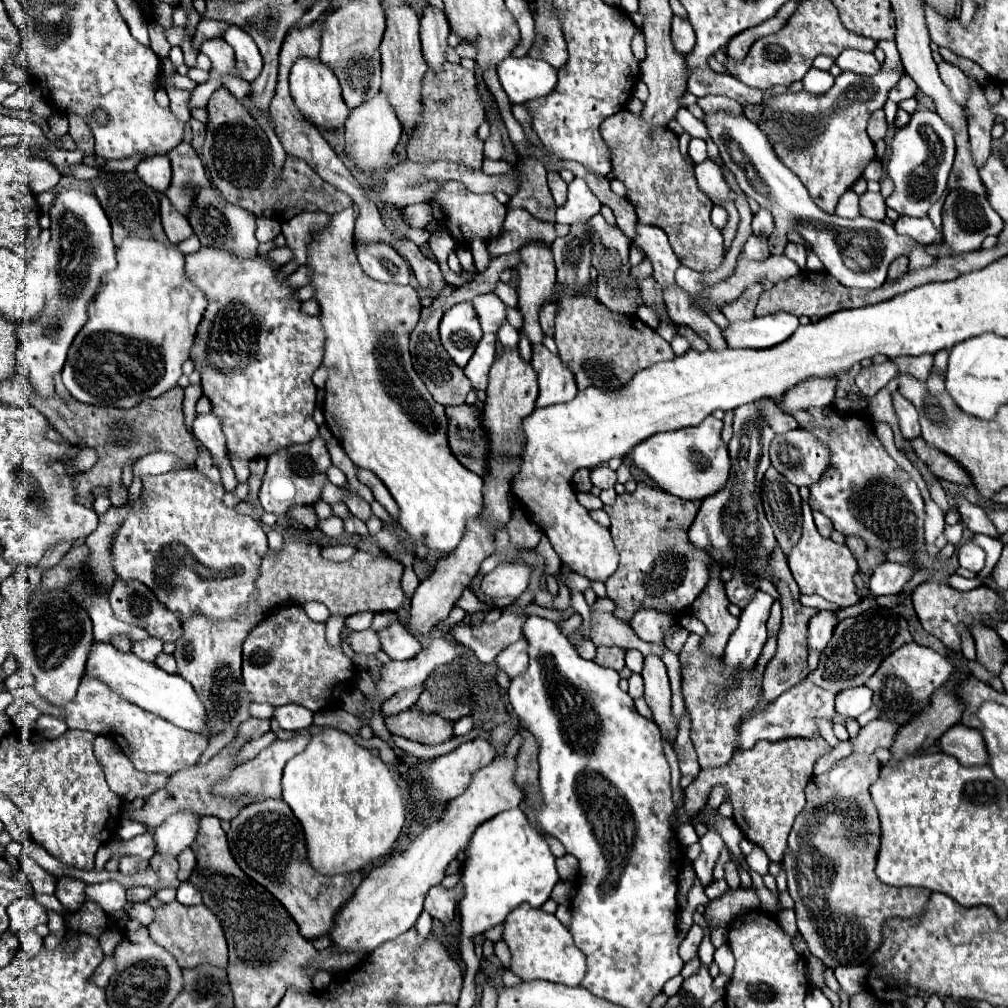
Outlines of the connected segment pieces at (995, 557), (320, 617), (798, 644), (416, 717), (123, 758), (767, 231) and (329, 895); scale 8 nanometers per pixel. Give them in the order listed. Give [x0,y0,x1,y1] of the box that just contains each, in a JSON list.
[[974,535,1003,581],[304,602,330,622],[764,546,818,700],[386,706,452,744],[94,736,172,802],[752,208,774,236],[228,800,364,940]]

